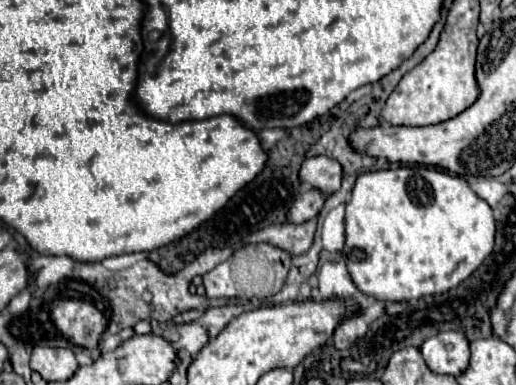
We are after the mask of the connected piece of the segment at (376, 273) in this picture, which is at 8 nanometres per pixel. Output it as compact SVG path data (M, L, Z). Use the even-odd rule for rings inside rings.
M399 167L361 173L345 207L345 247L349 275L355 287L385 303L401 303L425 295L447 293L467 279L493 251L495 219L491 207L479 199L465 179L433 167Z

